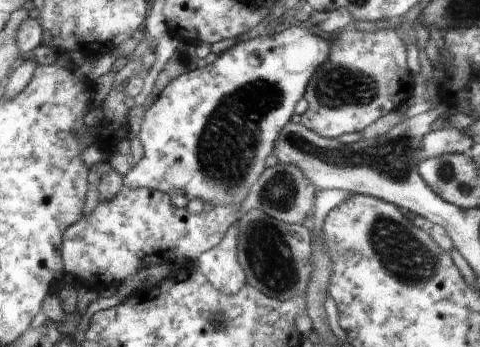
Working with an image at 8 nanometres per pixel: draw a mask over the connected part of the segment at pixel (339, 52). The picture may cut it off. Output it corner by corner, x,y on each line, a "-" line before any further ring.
351,26
331,37
330,42
327,61
315,69
306,87
304,98
308,106
307,111
301,115
300,123
307,129
327,138
336,138
353,131
362,132
380,117
413,100
414,79
408,71
406,43
401,41
395,29
365,32

